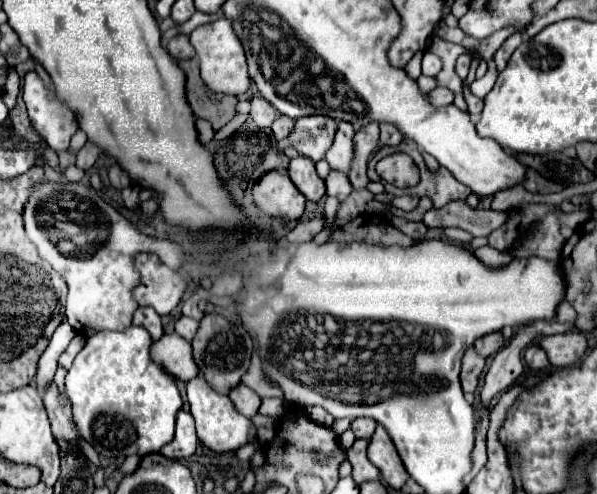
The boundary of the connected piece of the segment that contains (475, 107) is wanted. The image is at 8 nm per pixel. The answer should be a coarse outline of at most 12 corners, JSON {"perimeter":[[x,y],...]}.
{"perimeter":[[463,83],[463,96],[469,104],[471,118],[477,120],[483,110],[483,100],[473,96]]}

